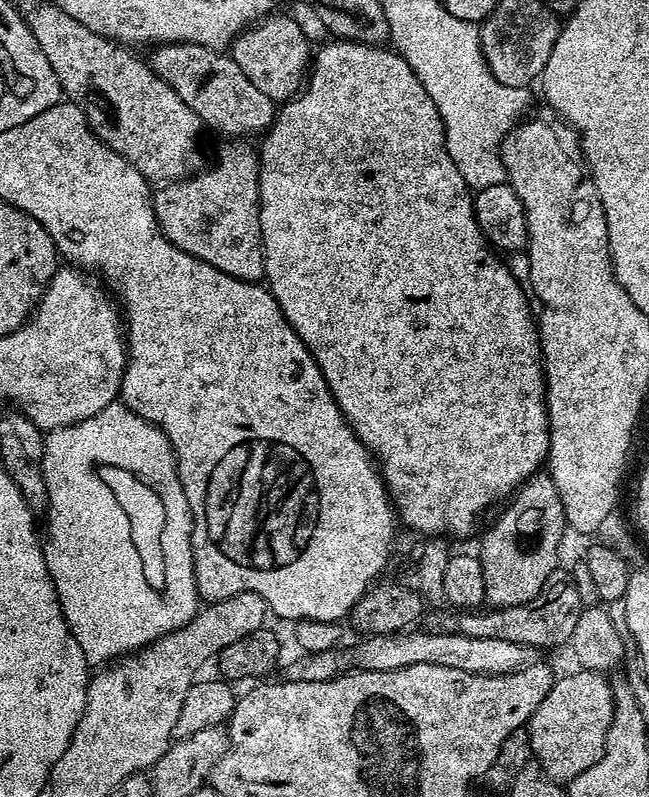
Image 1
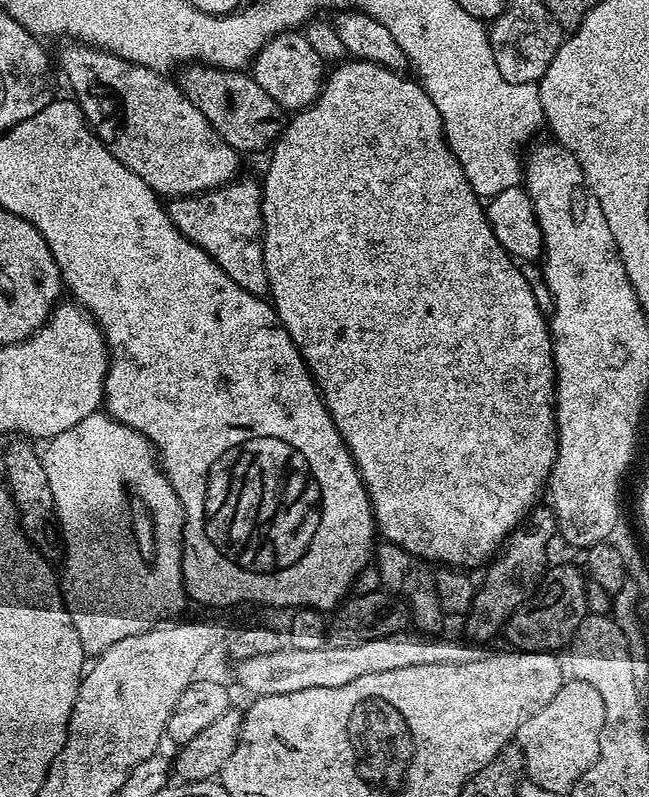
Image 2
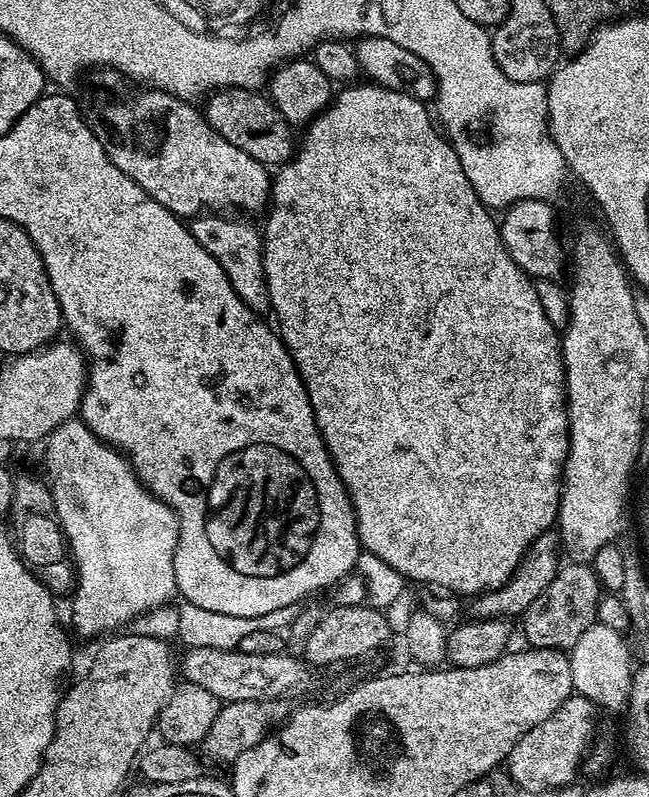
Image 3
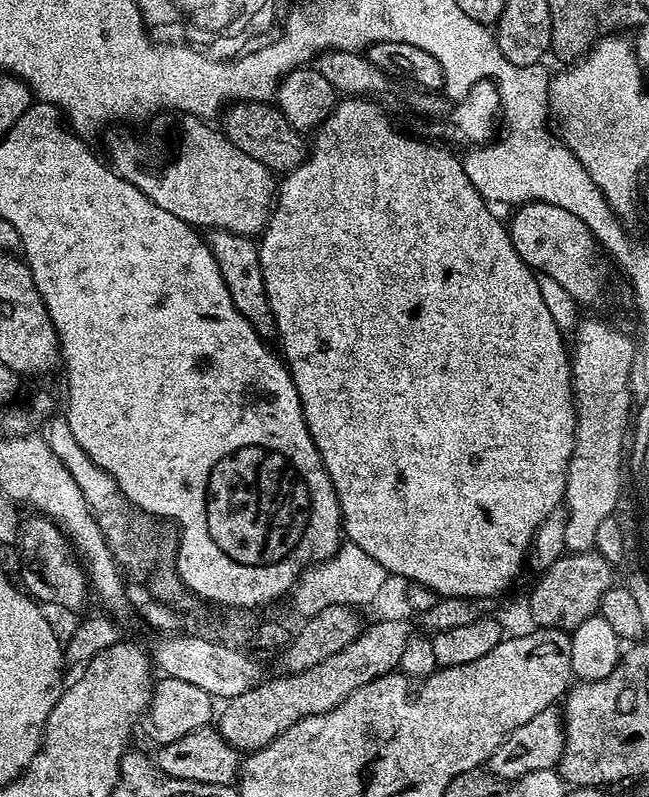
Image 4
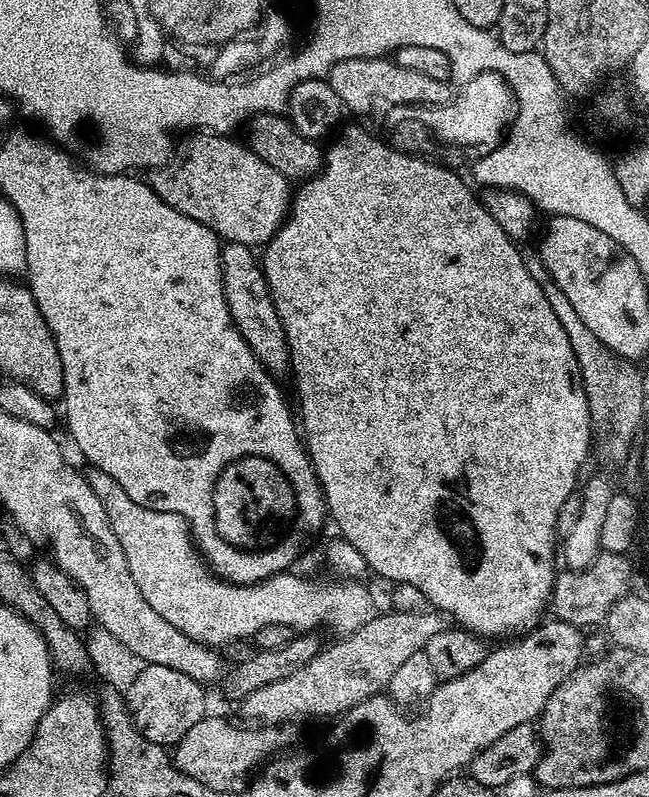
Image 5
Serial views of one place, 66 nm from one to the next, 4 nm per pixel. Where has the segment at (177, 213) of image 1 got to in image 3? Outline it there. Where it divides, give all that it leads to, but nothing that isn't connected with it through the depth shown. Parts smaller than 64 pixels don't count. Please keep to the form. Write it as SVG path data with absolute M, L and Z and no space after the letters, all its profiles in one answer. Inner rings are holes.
M201 214L191 221L190 227L194 238L198 238L198 246L202 246L202 250L206 250L218 266L222 266L230 286L234 286L234 294L238 294L238 298L242 298L252 312L264 314L269 311L270 305L264 273L262 232L248 220L251 219L240 214Z

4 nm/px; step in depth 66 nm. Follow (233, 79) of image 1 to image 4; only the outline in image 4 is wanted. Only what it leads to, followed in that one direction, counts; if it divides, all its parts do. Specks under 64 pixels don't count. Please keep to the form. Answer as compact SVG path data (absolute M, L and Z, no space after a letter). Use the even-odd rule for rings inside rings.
M262 100L233 102L223 109L223 116L222 131L226 139L234 142L234 146L238 146L242 154L250 154L250 158L262 162L273 173L287 174L308 156L310 148L306 140L304 144L305 137L288 125L275 103Z

